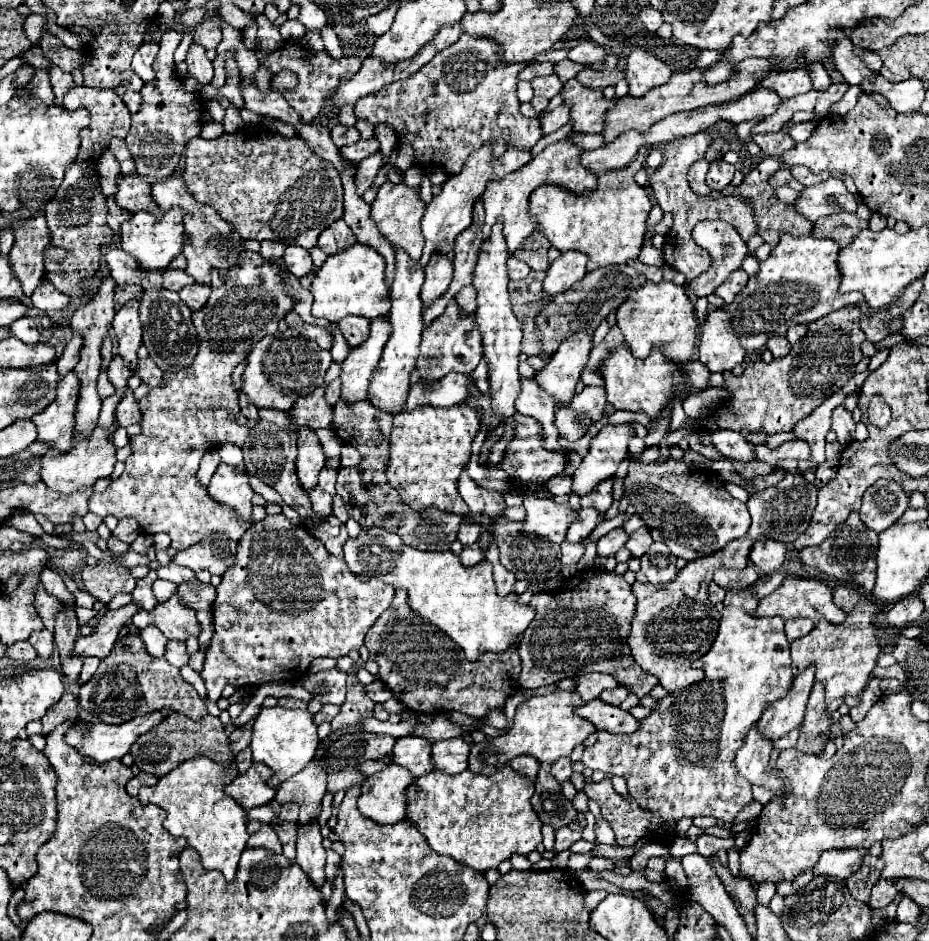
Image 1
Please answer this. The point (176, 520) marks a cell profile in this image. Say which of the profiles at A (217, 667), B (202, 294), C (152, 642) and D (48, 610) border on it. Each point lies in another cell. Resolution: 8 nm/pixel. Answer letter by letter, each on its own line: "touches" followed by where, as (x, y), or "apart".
A: touches (244, 533)
B: touches (207, 301)
C: apart
D: apart

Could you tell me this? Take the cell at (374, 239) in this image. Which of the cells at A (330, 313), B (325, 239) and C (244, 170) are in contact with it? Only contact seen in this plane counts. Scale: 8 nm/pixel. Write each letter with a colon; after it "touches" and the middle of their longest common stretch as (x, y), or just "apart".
A: touches (380, 255)
B: touches (351, 228)
C: touches (343, 194)

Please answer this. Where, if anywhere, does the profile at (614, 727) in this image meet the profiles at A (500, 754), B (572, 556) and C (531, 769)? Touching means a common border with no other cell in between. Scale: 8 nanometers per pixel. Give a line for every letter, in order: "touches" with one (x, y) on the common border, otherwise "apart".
A: touches (584, 718)
B: apart
C: apart

